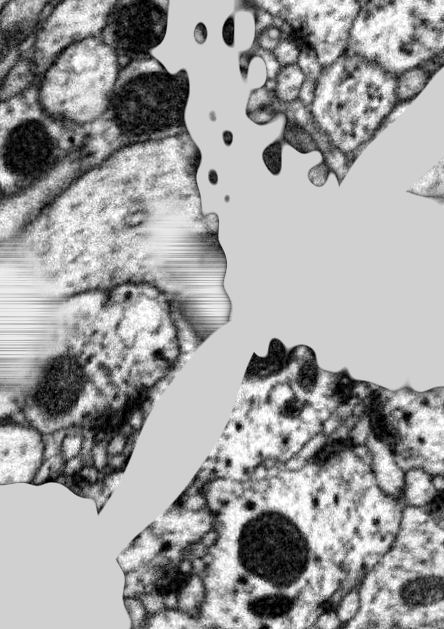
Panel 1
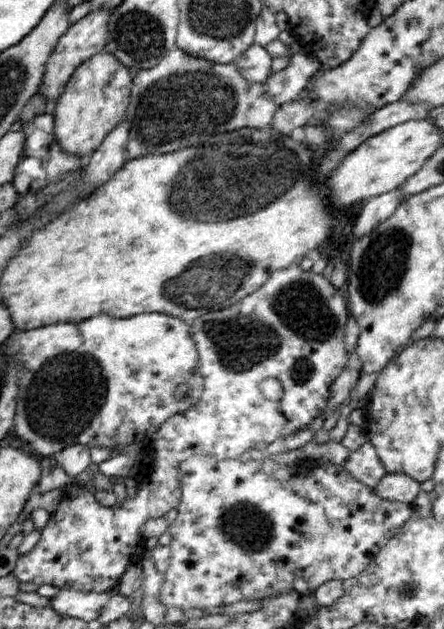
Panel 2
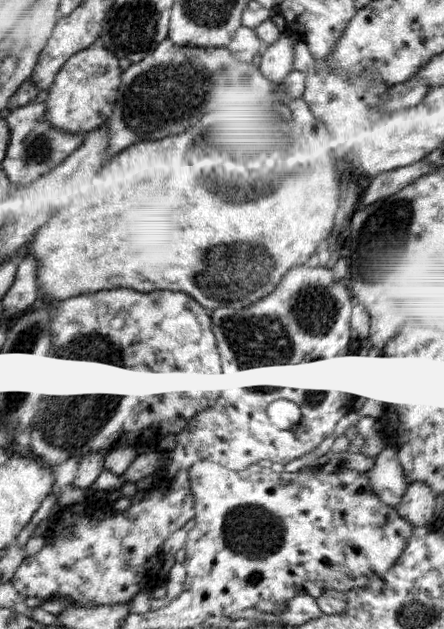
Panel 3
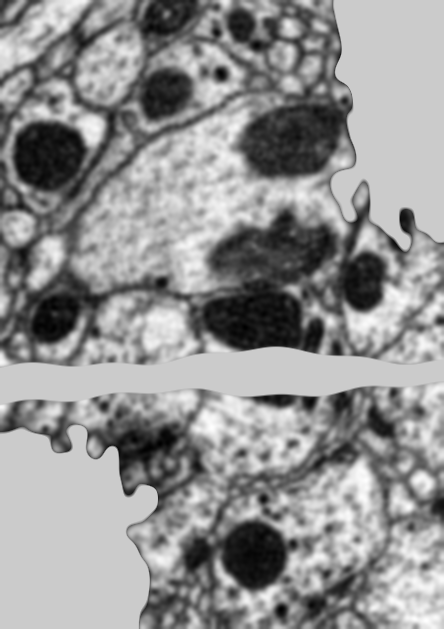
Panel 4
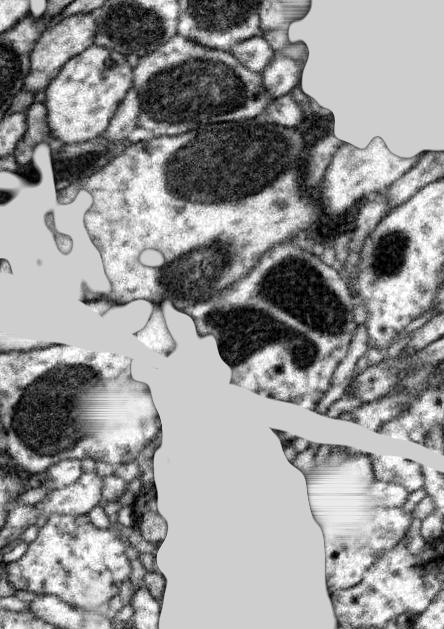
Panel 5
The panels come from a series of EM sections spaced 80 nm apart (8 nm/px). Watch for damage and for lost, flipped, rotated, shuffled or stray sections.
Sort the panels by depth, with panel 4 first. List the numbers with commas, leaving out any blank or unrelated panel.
4, 1, 3, 2, 5

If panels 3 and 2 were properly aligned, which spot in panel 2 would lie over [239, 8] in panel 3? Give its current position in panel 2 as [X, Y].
[255, 27]

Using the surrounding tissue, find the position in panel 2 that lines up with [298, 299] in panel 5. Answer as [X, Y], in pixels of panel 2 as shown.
[297, 314]

